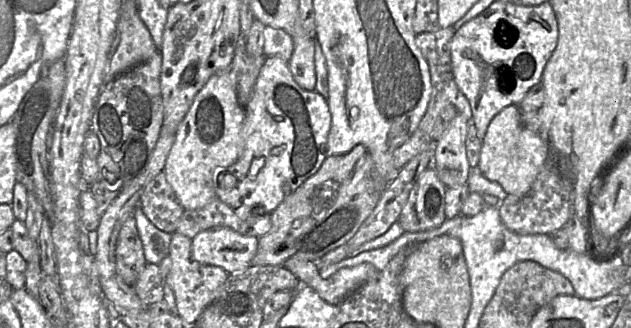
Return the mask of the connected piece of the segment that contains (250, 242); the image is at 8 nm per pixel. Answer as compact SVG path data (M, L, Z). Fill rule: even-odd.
M227 227L201 231L192 240L192 256L196 261L221 267L229 274L238 273L250 267L257 248L258 237L244 236Z

